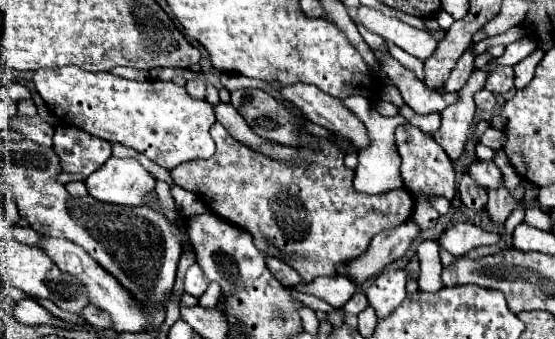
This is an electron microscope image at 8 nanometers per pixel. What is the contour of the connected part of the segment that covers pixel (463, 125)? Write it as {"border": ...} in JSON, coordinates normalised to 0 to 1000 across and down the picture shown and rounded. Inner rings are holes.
{"border":[[[877,204],[852,209],[852,221],[838,245],[838,257],[831,263],[827,304],[805,316],[795,333],[795,375],[780,398],[780,410],[802,440],[802,451],[809,457],[813,475],[823,475],[831,463],[831,451],[838,445],[841,392],[852,369],[856,322],[859,322],[852,304],[852,280],[870,263],[874,227],[877,227]]]}

